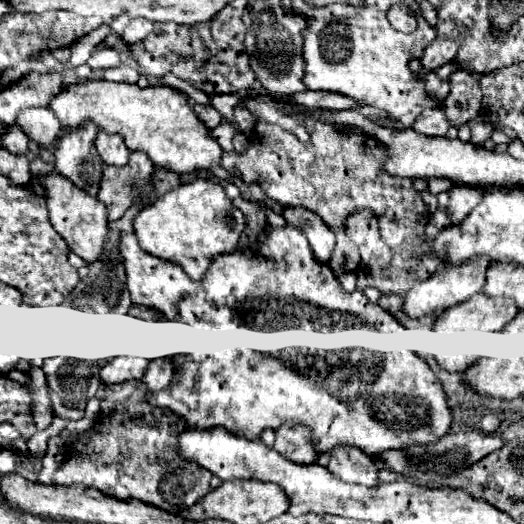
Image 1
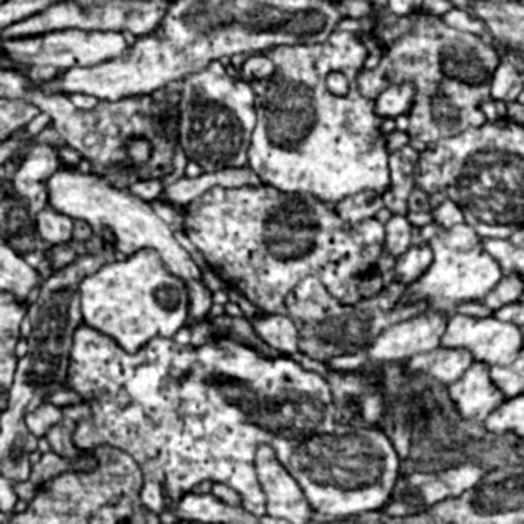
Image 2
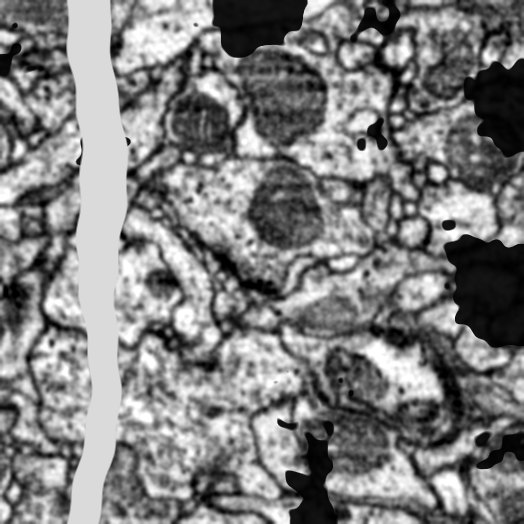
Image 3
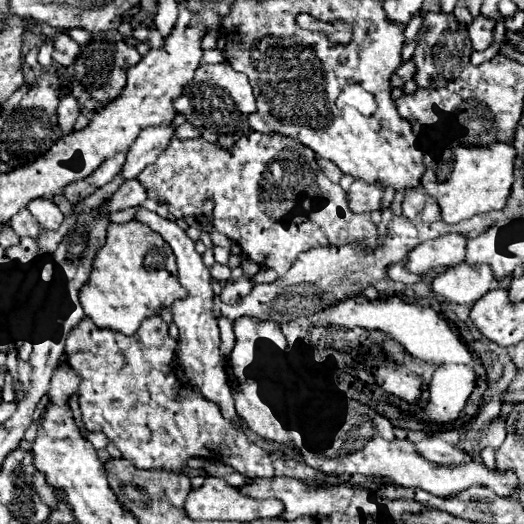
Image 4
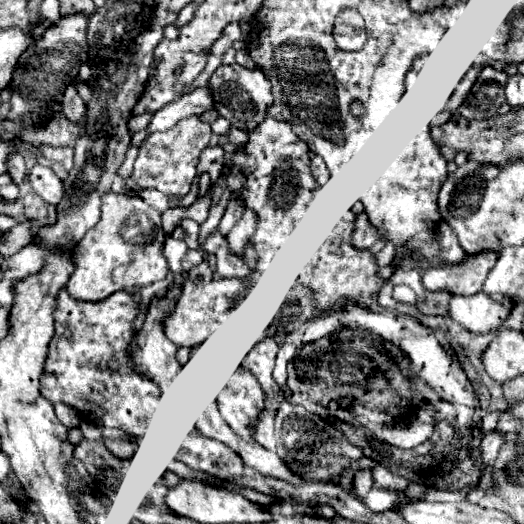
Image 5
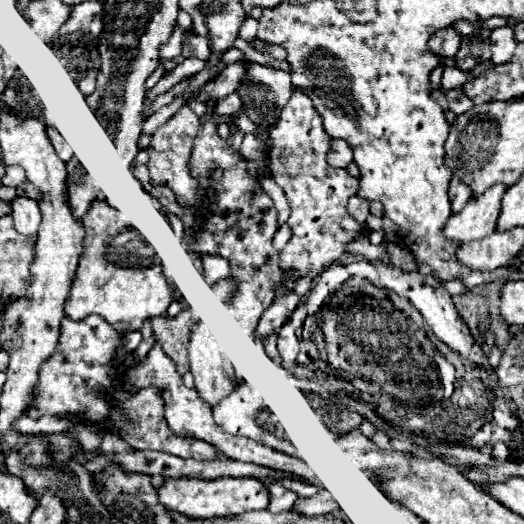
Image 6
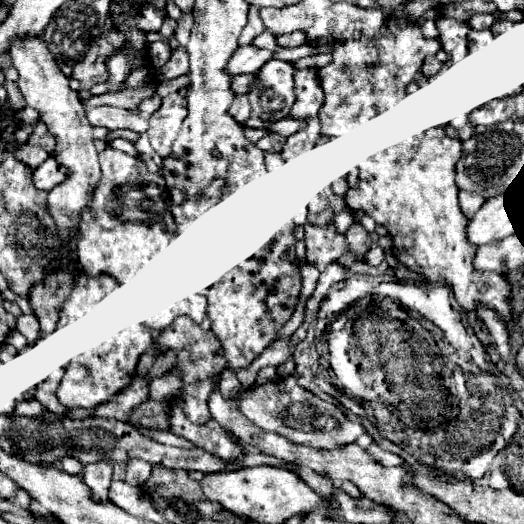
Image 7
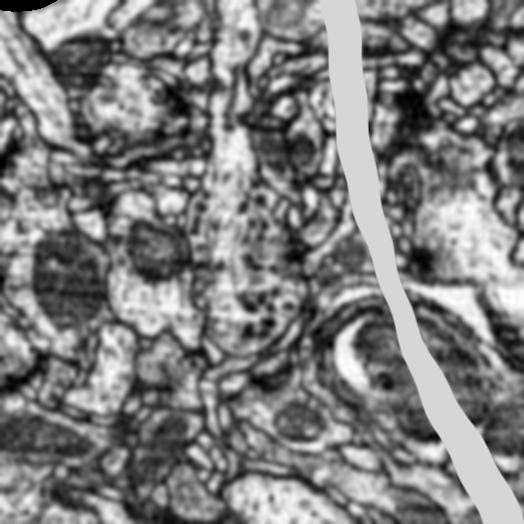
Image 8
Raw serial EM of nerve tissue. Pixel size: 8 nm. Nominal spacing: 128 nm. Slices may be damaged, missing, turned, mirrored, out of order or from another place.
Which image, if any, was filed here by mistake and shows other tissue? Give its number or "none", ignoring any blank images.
none

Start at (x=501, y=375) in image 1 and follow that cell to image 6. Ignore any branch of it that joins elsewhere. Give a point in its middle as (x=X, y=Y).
(x=522, y=300)

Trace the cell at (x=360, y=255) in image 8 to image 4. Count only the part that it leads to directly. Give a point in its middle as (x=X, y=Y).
(x=363, y=198)

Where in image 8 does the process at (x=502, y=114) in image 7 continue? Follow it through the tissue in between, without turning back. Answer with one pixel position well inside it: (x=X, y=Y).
(x=504, y=111)

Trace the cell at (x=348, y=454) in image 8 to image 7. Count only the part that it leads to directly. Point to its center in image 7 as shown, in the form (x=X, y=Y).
(x=387, y=458)

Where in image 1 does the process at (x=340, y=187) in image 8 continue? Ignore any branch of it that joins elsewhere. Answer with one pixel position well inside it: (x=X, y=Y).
(x=432, y=123)

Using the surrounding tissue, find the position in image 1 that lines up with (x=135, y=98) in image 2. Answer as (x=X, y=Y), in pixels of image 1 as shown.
(x=199, y=19)

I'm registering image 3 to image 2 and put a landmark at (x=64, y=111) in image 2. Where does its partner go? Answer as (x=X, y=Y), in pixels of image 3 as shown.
(x=3, y=103)

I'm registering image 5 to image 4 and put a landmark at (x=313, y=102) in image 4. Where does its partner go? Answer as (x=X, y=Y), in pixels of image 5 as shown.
(x=315, y=100)

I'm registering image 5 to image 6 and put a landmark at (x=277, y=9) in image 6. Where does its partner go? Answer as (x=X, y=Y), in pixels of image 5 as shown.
(x=271, y=26)

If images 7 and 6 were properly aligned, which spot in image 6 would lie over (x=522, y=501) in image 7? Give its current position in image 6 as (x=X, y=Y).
(x=521, y=481)

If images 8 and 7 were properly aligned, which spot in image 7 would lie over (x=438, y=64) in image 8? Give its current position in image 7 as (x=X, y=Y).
(x=389, y=37)

